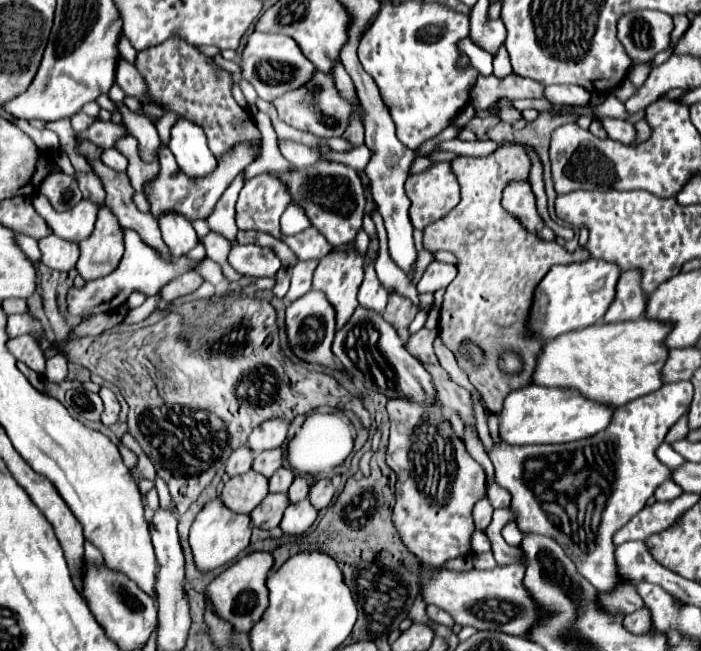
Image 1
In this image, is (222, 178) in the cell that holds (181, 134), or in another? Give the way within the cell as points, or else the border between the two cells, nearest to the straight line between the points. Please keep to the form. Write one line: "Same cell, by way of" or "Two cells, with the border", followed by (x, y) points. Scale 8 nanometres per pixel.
Two cells, with the border (167, 147), (172, 151), (177, 167), (180, 167), (180, 170), (190, 178), (206, 178), (206, 176), (215, 172), (218, 167), (218, 159)

